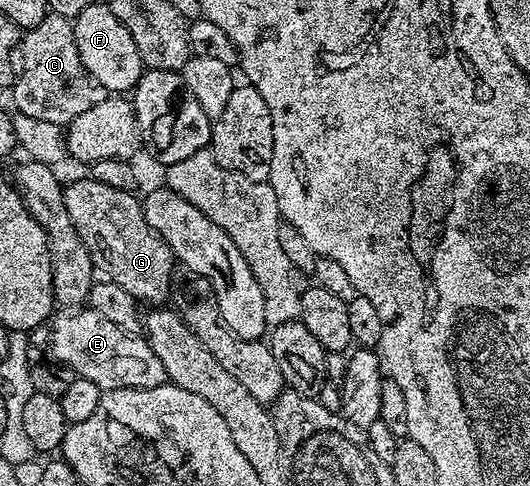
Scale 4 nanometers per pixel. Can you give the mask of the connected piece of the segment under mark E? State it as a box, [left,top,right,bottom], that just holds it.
[49,308,167,391]

